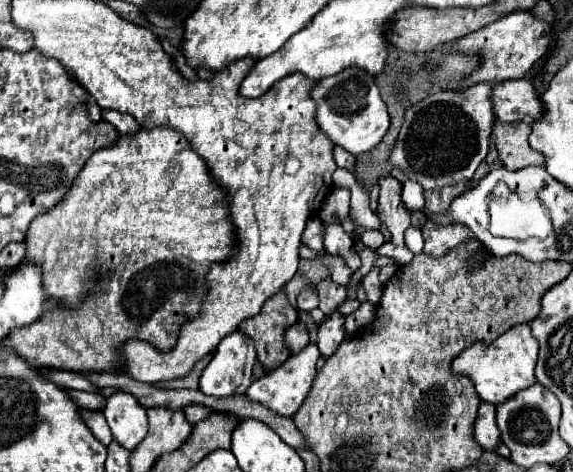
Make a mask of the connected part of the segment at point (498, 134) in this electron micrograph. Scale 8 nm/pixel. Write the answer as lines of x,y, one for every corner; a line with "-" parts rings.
495,120
493,122
493,132
491,138
495,142
499,160
503,162
505,168
509,170
517,170
517,168
525,168
525,166
533,166
533,164
545,164
543,156
537,154
529,142
527,136
531,132
529,124
505,124

